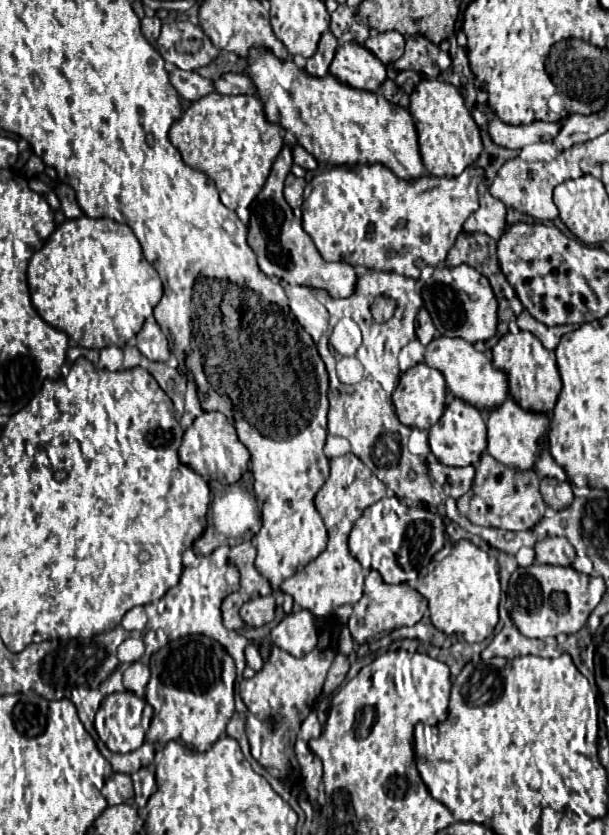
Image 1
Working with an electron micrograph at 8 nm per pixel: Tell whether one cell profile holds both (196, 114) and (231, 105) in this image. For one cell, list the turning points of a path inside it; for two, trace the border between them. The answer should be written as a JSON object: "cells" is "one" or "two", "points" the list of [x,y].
{"cells":"one","points":[[211,106]]}

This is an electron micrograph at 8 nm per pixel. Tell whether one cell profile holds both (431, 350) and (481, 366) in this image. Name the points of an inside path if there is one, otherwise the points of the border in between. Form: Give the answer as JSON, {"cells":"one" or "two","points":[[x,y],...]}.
{"cells":"one","points":[[448,367]]}

